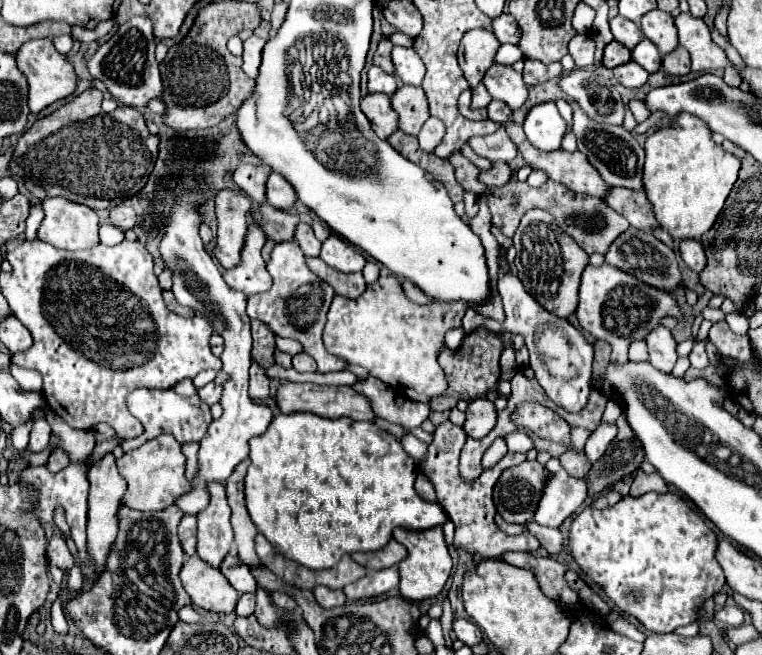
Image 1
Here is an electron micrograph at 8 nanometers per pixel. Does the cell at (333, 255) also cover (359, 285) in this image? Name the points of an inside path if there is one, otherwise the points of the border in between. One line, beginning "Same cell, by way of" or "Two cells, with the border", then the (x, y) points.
Two cells, with the border (319, 256), (320, 259), (322, 259), (322, 261), (325, 261), (331, 268), (337, 269), (339, 272), (362, 272)

